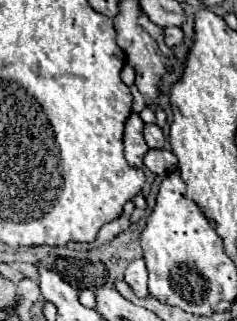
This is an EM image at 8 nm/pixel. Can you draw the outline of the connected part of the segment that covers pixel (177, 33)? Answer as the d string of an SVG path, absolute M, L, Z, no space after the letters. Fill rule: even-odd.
M166 28L166 30L164 30L164 36L166 36L166 44L168 44L170 48L180 46L180 44L182 44L182 40L184 40L182 28Z

